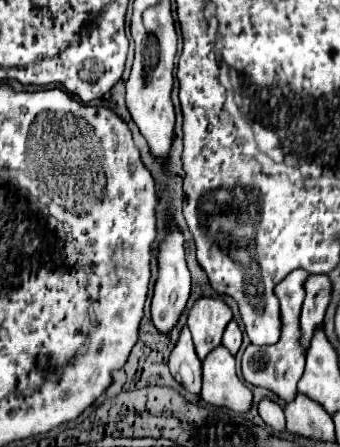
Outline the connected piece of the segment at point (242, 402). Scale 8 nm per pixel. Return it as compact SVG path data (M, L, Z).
M219 344L203 360L203 388L201 398L213 406L225 406L239 414L251 408L251 390L239 380L233 354Z

